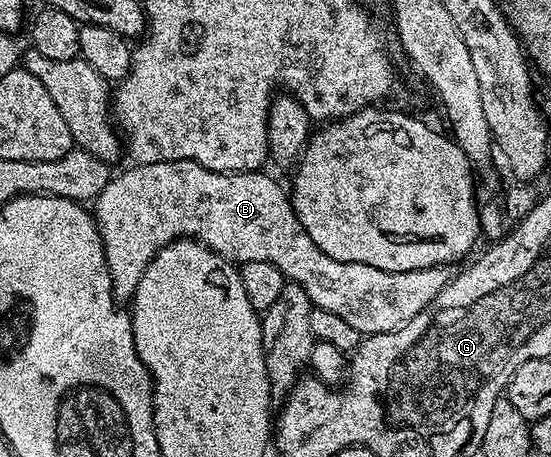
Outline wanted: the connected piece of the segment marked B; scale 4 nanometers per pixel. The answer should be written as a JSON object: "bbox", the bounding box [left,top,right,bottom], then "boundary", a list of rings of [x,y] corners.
{"bbox":[93,160,459,336],"boundary":[[[179,160],[178,162],[156,162],[155,164],[133,164],[130,170],[125,170],[121,175],[114,175],[103,192],[93,202],[93,215],[100,230],[100,236],[104,241],[104,254],[107,260],[108,270],[112,276],[113,294],[119,302],[132,299],[133,293],[137,291],[139,280],[143,276],[143,272],[147,268],[147,264],[151,264],[158,252],[164,246],[170,246],[172,242],[178,240],[192,240],[201,242],[209,250],[215,251],[216,254],[222,254],[224,258],[228,258],[234,264],[248,264],[251,260],[267,260],[271,264],[275,264],[285,274],[286,279],[290,283],[298,282],[300,289],[313,302],[314,307],[319,310],[326,310],[335,316],[339,316],[339,320],[347,320],[347,324],[351,324],[351,328],[355,328],[363,336],[370,334],[386,334],[395,328],[399,328],[403,324],[407,324],[407,320],[415,320],[415,316],[419,316],[419,312],[423,312],[423,308],[427,308],[431,304],[431,300],[435,300],[435,296],[439,296],[439,292],[443,292],[443,288],[447,288],[447,284],[451,284],[456,280],[459,273],[456,265],[432,266],[431,268],[419,268],[411,272],[387,272],[379,268],[371,268],[371,264],[355,264],[354,262],[340,262],[339,260],[331,260],[331,256],[327,256],[327,252],[323,252],[316,244],[315,240],[311,240],[311,236],[307,236],[307,232],[303,228],[303,224],[299,224],[297,213],[293,211],[293,204],[290,195],[266,172],[226,172],[220,174],[211,168],[205,168],[203,164],[192,162],[191,160]]]}

